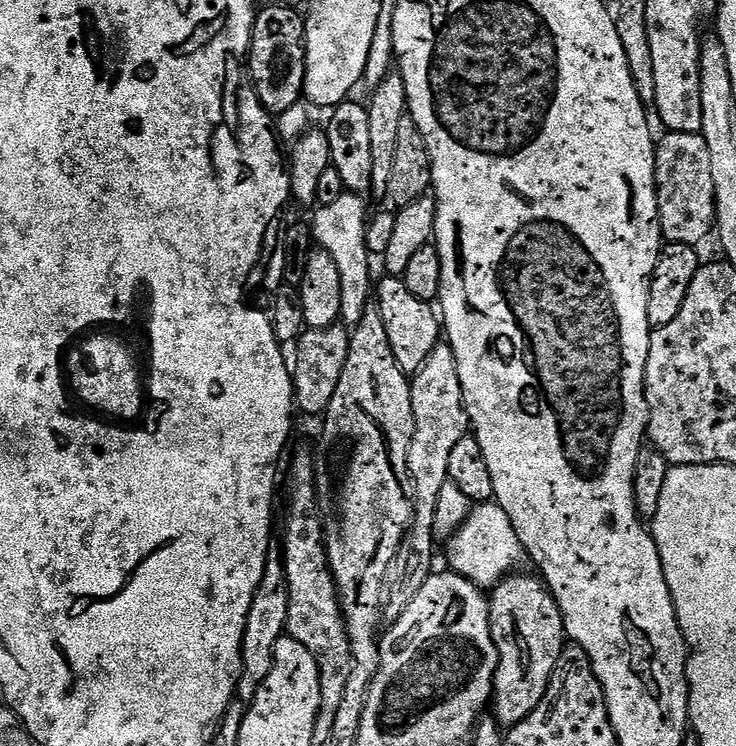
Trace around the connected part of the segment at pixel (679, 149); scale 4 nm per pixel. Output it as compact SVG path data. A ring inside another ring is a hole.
M668 132L659 137L656 146L656 197L660 235L667 243L700 246L711 232L713 235L716 228L716 187L710 170L710 150L706 150L706 142L699 132Z

